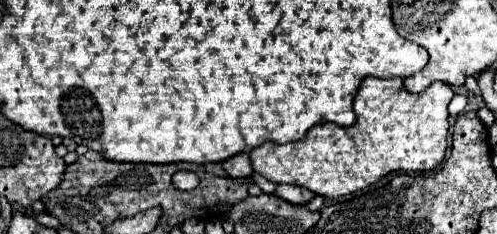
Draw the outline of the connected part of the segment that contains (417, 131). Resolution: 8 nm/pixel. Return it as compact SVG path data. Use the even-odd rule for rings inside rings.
M368 76L360 84L358 96L354 100L356 124L352 124L350 128L344 128L344 126L336 126L328 122L314 126L308 132L308 136L298 142L286 142L286 144L264 142L262 146L250 152L254 172L268 178L270 182L296 184L326 198L338 198L338 196L358 192L366 186L376 184L380 178L384 178L390 172L430 172L444 160L444 154L446 154L446 146L448 146L446 138L450 128L448 104L452 96L454 96L452 88L444 86L444 82L434 82L424 92L410 94L402 86L402 78Z

